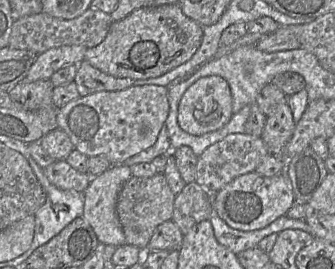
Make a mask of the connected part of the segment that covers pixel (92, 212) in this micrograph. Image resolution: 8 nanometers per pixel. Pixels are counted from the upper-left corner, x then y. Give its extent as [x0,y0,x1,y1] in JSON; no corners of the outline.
[83,165,132,247]

